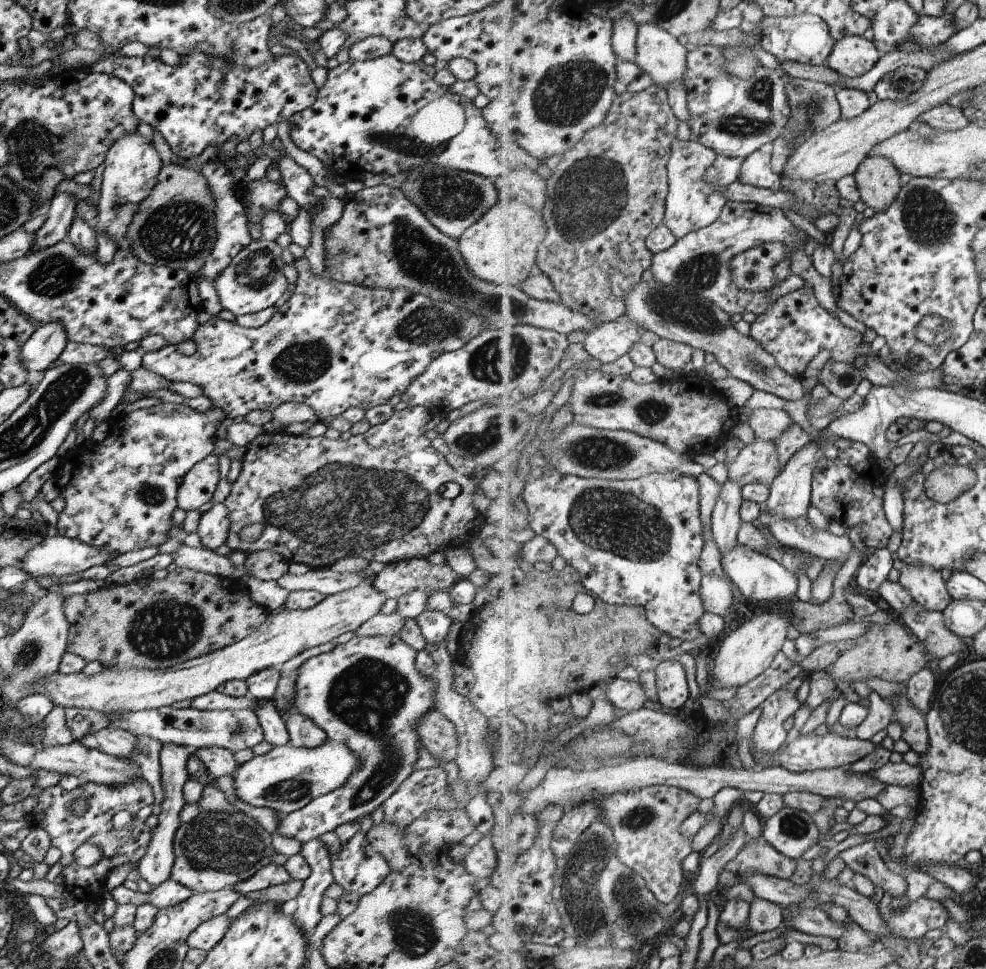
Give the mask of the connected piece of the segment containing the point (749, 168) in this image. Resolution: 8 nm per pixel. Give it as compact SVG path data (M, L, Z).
M756 150L749 158L745 159L740 180L758 187L781 191L780 180L782 178L773 172L771 156L772 153Z

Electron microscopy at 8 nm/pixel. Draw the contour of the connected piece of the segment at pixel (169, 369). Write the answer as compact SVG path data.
M302 258L297 261L291 261L297 272L297 279L294 284L293 294L277 310L272 313L269 321L257 328L243 328L236 325L234 321L225 321L216 316L210 317L209 320L200 324L187 340L191 340L195 344L195 351L191 355L182 355L177 349L177 345L165 345L159 350L146 352L141 357L140 367L147 372L151 371L154 375L160 376L169 382L181 381L197 385L202 390L202 395L211 402L213 409L221 409L221 412L227 418L235 418L235 416L245 416L251 410L270 410L277 408L280 404L288 402L303 403L313 409L316 414L317 421L329 420L339 416L349 407L357 407L362 411L366 411L371 407L382 405L387 400L397 394L401 394L409 383L425 372L426 366L444 352L454 351L462 347L466 340L472 339L477 333L488 328L484 324L484 320L466 310L459 310L453 304L445 301L434 301L423 295L414 295L412 292L406 291L404 288L396 288L388 291L387 289L369 289L361 288L358 284L338 283L333 279L327 278L326 275L321 277L315 276L307 261Z

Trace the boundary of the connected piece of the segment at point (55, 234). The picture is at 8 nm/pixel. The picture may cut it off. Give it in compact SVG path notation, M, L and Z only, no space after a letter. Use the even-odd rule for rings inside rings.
M66 188L61 193L55 193L50 200L45 212L45 220L33 233L33 242L29 253L50 247L66 238L66 234L74 219L75 197L66 193Z

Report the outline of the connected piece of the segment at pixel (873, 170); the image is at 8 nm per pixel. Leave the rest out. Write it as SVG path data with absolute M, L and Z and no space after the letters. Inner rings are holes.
M870 154L855 175L862 201L875 212L888 209L900 195L900 172L890 158Z

